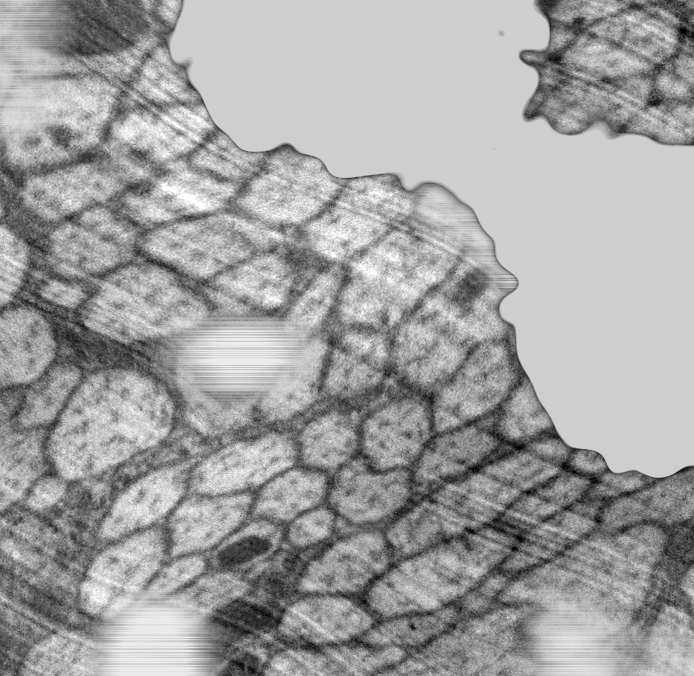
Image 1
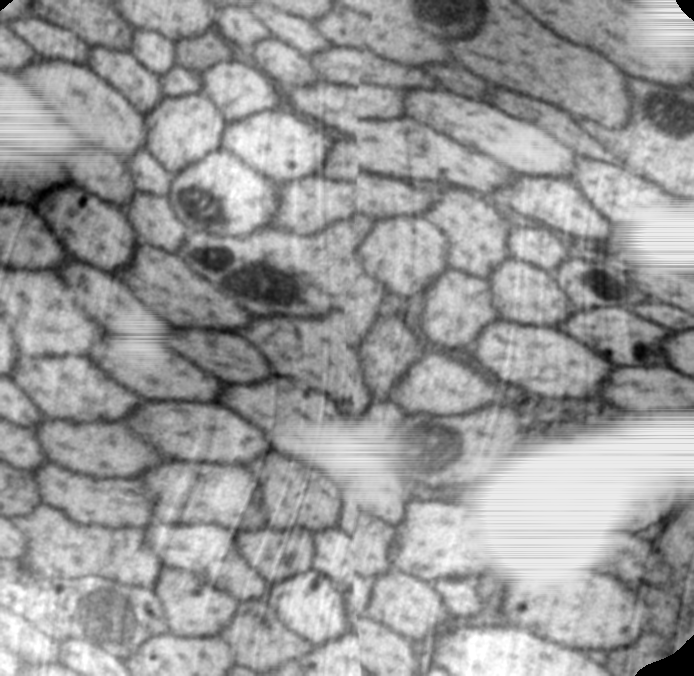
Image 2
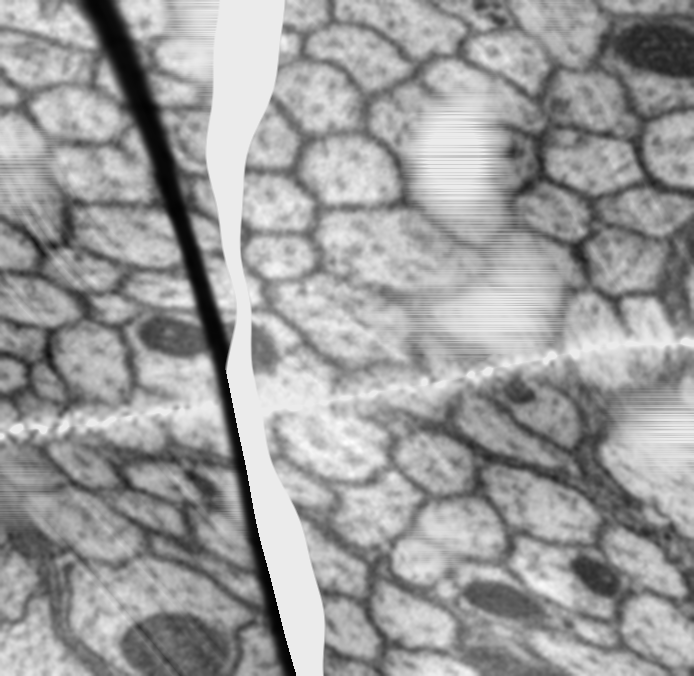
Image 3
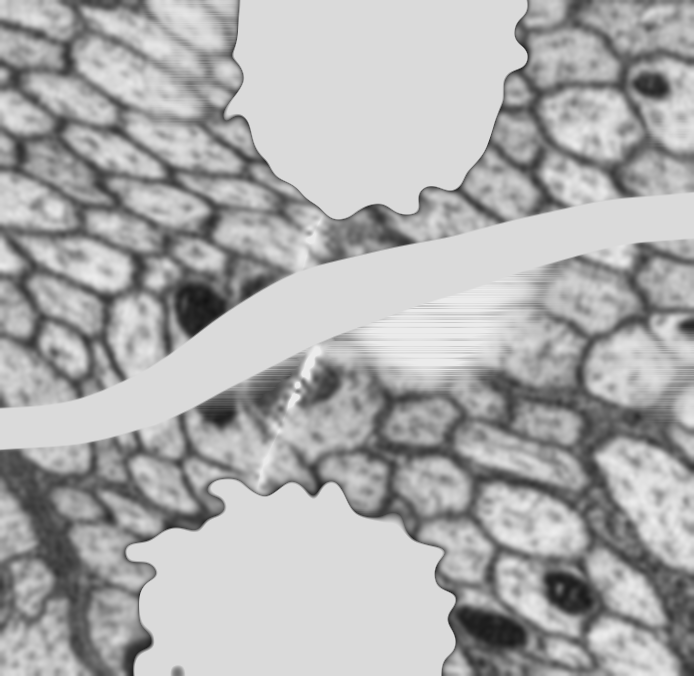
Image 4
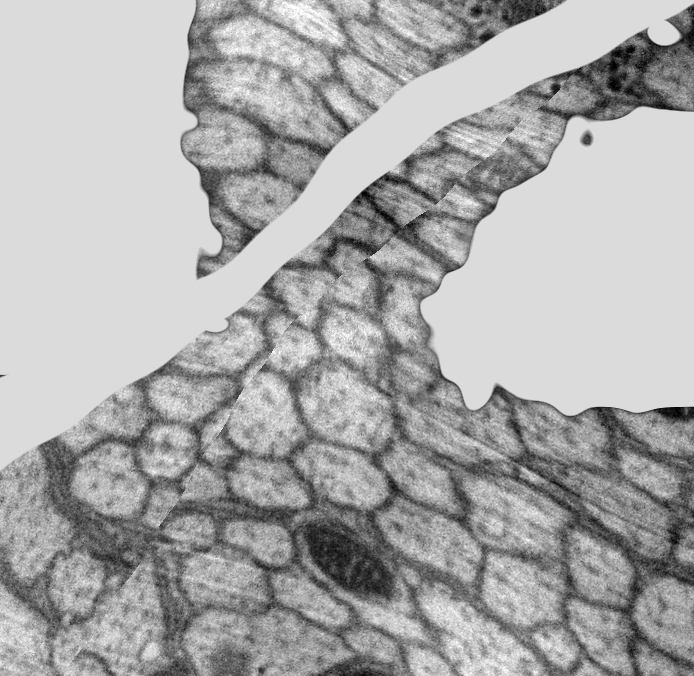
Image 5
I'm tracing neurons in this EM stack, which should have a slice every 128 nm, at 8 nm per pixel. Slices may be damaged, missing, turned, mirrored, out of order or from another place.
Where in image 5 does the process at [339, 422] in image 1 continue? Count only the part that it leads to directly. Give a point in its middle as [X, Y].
[599, 571]

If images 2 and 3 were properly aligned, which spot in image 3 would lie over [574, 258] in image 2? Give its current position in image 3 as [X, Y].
[430, 576]

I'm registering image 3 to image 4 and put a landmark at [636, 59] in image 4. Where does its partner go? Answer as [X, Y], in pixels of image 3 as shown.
[682, 125]

